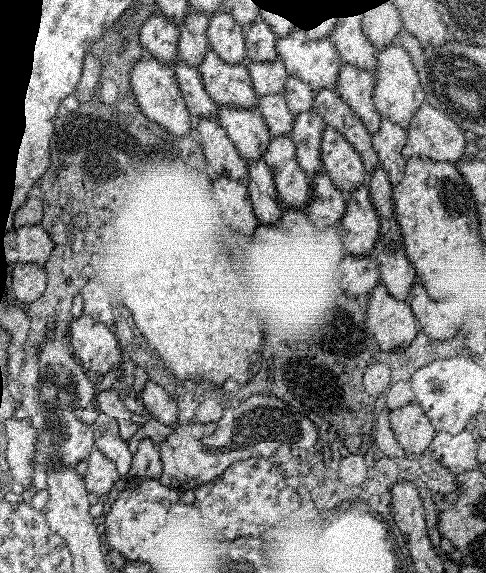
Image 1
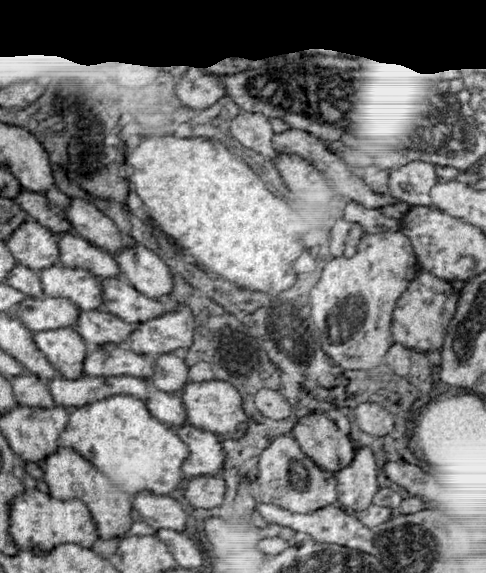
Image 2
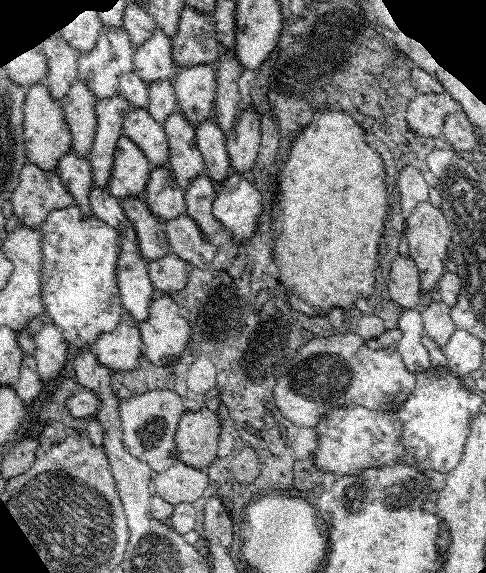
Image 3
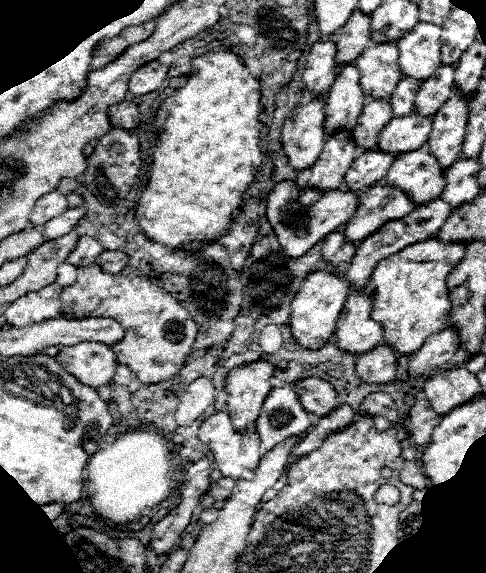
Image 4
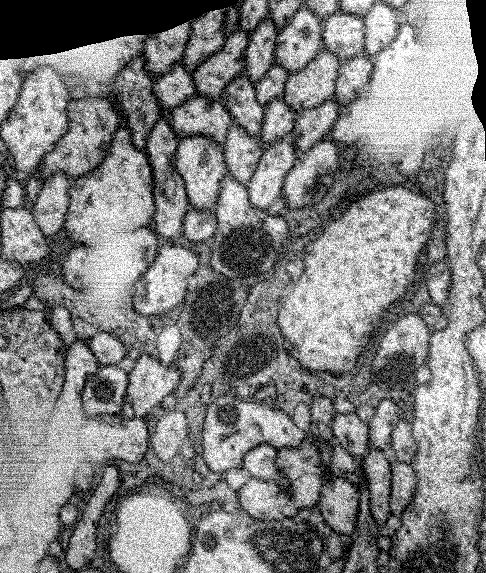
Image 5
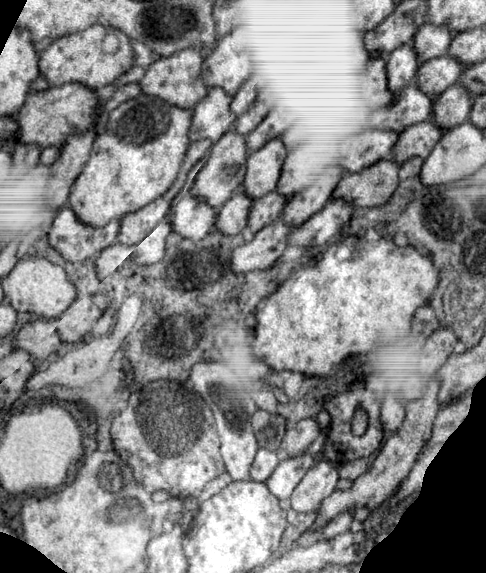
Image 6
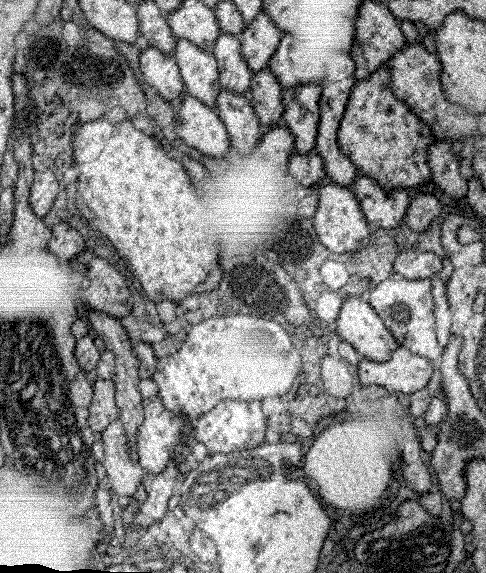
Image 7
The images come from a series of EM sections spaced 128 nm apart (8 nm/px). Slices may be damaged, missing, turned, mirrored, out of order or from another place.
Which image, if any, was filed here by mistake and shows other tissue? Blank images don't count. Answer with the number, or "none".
none

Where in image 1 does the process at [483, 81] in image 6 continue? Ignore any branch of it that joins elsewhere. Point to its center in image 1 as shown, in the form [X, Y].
[170, 1]

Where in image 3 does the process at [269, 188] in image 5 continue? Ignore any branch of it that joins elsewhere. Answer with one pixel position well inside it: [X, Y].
[201, 192]

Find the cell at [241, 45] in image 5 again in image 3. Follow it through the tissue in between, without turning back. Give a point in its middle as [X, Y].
[110, 113]

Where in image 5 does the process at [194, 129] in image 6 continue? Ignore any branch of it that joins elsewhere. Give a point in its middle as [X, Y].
[173, 89]

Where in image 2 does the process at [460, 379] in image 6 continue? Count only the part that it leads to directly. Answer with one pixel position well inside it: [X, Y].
[338, 174]

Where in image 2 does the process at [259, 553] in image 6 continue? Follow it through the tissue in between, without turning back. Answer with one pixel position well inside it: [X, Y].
[452, 249]

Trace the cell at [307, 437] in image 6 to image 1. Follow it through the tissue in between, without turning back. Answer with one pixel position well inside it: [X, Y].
[155, 400]

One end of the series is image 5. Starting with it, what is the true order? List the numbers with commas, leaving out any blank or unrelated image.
5, 4, 7, 2, 3, 1, 6

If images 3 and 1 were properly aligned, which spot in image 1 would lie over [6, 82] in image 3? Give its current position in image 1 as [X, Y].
[397, 13]

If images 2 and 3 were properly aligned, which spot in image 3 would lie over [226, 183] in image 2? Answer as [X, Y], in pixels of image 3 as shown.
[357, 198]

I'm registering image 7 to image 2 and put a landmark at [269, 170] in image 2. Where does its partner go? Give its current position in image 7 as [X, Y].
[107, 263]

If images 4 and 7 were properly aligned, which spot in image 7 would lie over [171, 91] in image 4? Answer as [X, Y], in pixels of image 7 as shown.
[71, 186]

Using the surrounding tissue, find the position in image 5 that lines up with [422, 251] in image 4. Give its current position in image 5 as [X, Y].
[134, 176]

